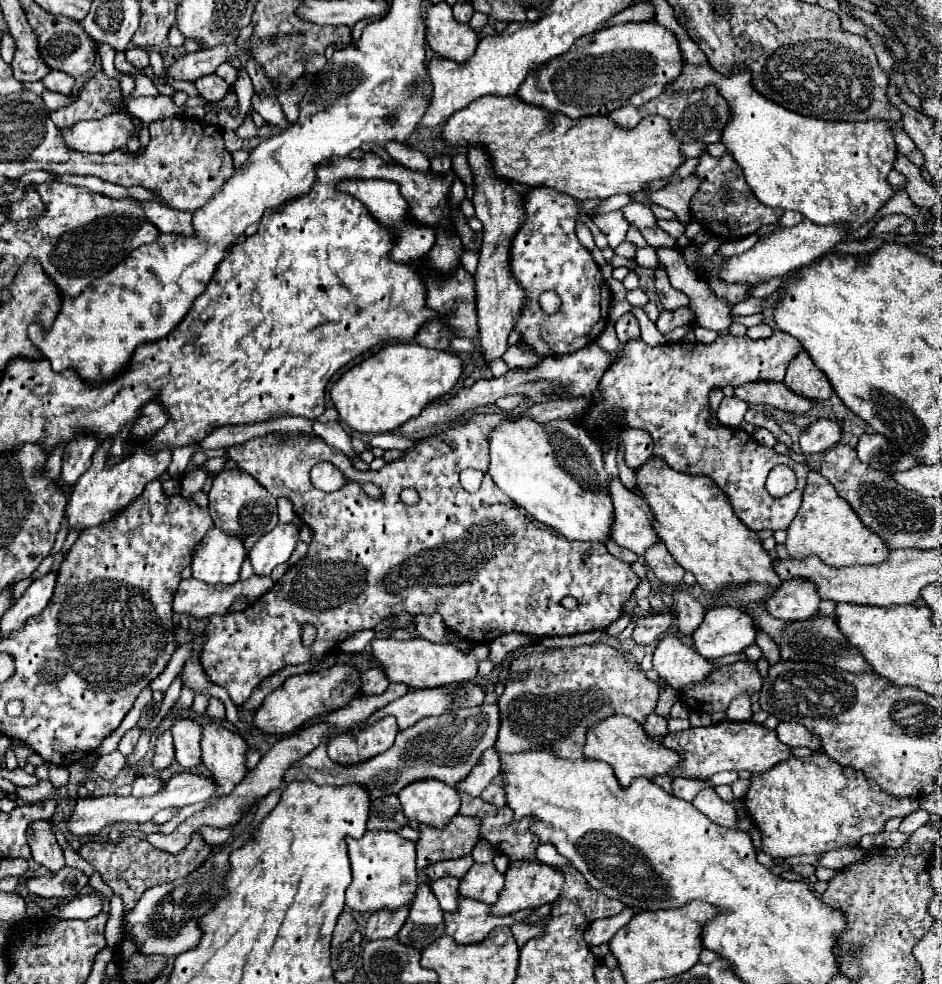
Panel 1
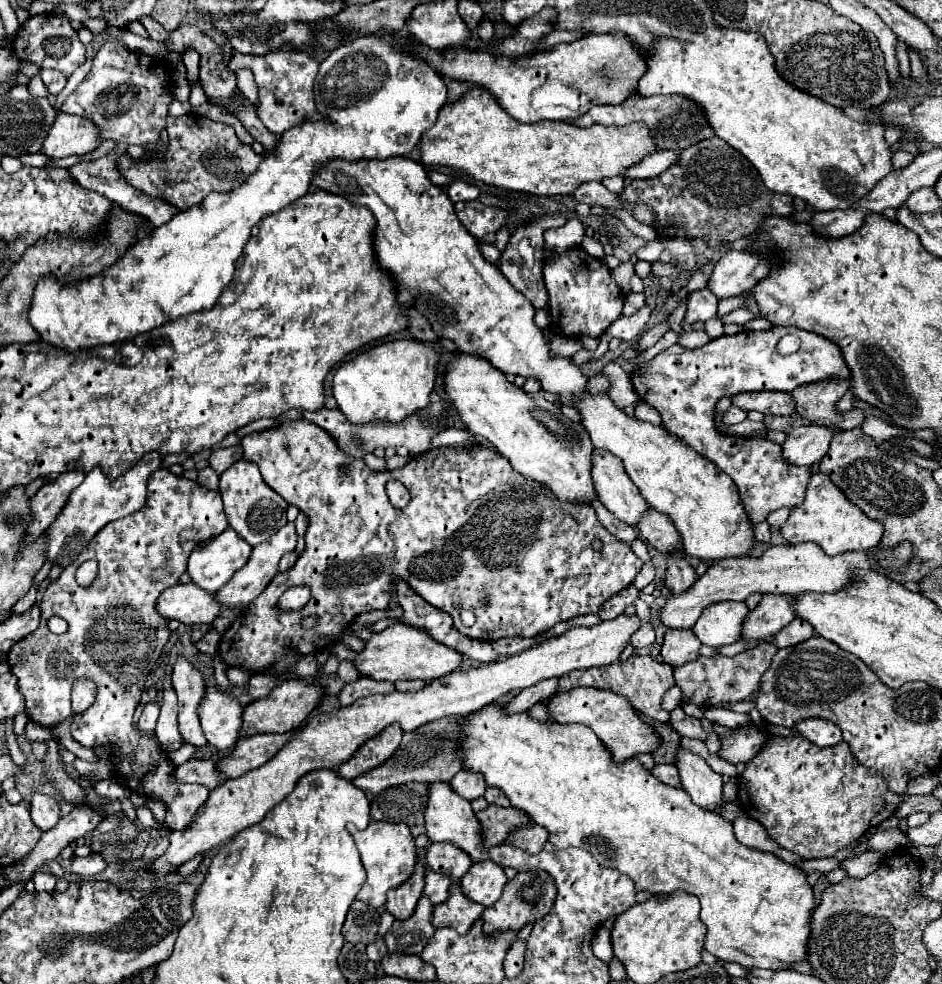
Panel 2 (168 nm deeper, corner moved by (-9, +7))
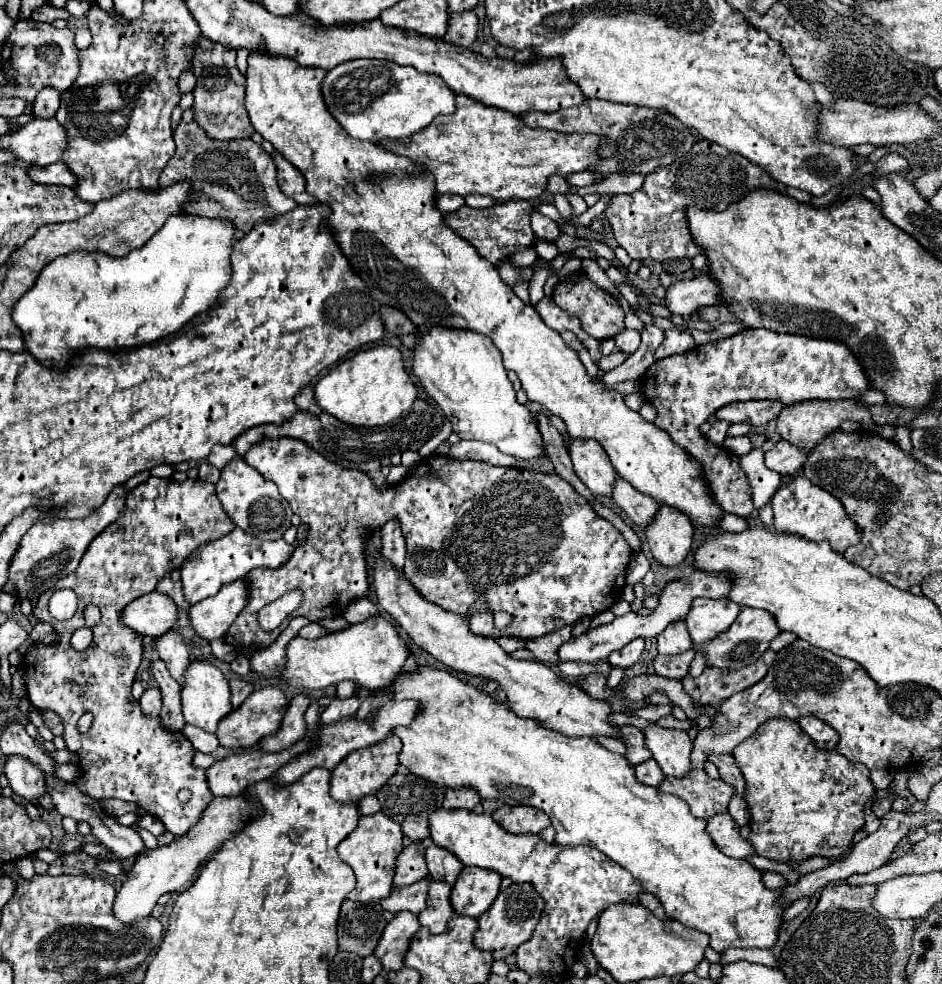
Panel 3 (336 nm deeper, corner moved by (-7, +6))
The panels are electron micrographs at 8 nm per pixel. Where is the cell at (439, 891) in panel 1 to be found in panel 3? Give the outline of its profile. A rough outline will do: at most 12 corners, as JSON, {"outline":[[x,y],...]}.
{"outline":[[429,877],[393,889],[381,907],[391,913],[421,913],[427,905]]}

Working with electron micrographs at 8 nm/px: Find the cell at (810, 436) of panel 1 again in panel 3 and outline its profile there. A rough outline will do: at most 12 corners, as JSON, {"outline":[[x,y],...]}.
{"outline":[[781,439],[765,453],[765,465],[795,475],[805,465],[803,447]]}

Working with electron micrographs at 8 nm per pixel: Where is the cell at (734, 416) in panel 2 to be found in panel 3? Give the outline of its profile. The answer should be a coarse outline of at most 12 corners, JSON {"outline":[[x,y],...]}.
{"outline":[[715,421],[707,439],[723,445],[729,421]]}

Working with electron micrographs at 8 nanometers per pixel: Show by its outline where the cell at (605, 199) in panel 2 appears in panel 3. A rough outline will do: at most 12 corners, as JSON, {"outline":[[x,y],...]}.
{"outline":[[551,177],[547,189],[552,194],[571,195],[573,185],[565,177]]}

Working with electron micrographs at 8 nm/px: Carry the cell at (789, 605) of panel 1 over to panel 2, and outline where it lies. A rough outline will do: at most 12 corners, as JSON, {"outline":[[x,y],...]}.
{"outline":[[765,594],[743,622],[743,642],[773,638],[793,618],[789,594]]}

